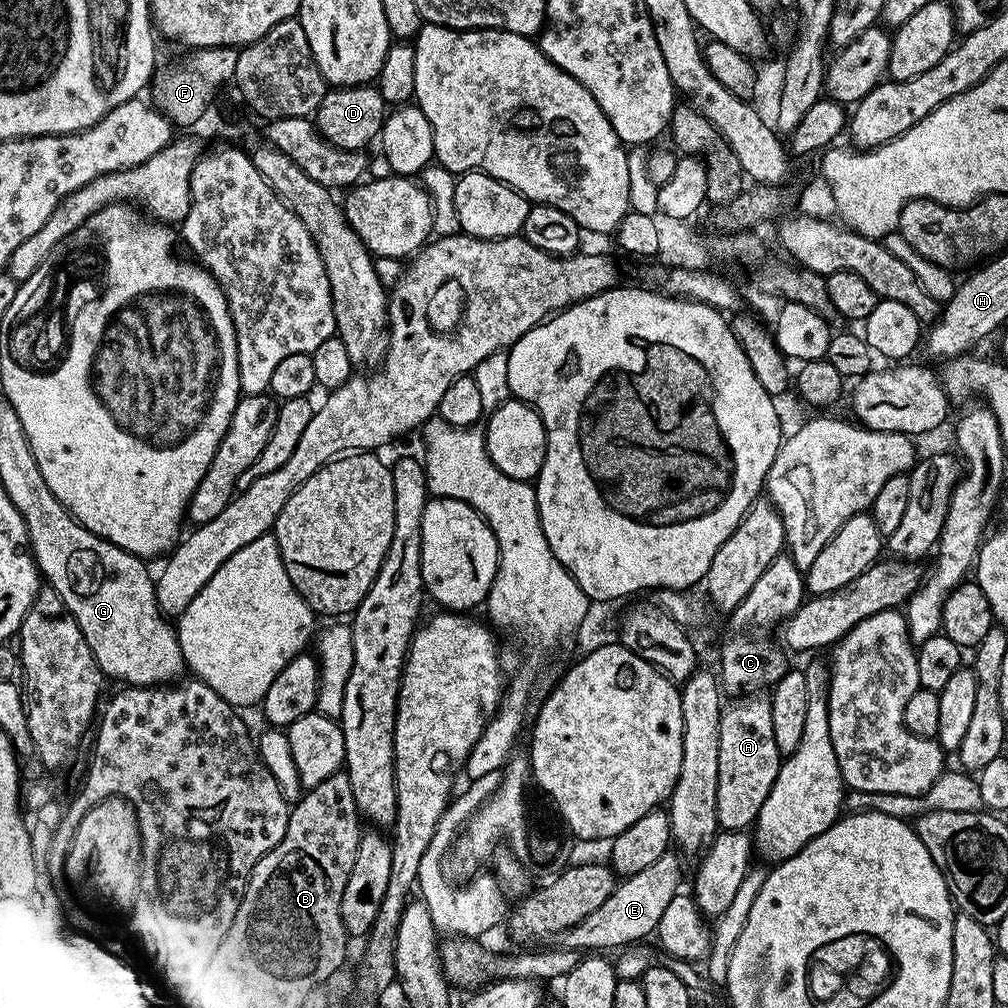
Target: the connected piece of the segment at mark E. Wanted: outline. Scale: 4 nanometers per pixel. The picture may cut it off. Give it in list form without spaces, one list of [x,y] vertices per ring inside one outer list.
[[[669,850],[662,854],[662,858],[658,858],[658,862],[650,862],[646,870],[638,870],[638,874],[623,877],[610,898],[598,906],[598,910],[586,914],[582,922],[560,933],[559,943],[563,947],[577,948],[583,952],[604,952],[608,950],[606,948],[624,950],[629,945],[647,941],[647,936],[651,937],[657,931],[670,900],[681,891],[679,859],[681,857],[675,851]]]

